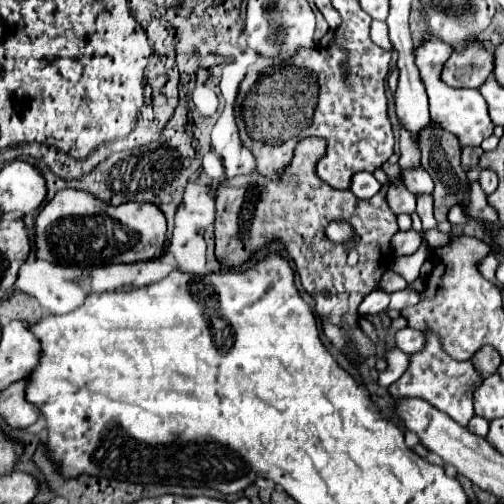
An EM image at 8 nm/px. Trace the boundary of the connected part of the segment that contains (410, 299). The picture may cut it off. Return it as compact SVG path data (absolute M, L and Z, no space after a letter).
M405 287L405 289L401 289L401 291L391 293L391 303L389 303L389 307L391 307L391 309L405 309L405 307L409 307L409 305L415 305L417 301L419 301L417 291Z

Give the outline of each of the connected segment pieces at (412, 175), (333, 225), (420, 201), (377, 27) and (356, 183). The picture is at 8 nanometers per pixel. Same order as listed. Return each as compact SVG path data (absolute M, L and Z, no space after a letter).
M419 167L419 169L403 169L403 183L415 195L433 191L433 179L429 177L429 173L423 167Z
M331 221L325 229L325 235L329 235L333 243L353 241L353 225L349 225L349 221Z
M431 195L417 197L417 213L421 213L423 229L431 229L431 227L437 225L437 221L433 217L433 199L431 199Z
M373 21L371 23L371 41L375 45L379 45L381 49L385 49L385 51L393 49L393 45L387 37L387 23L383 23L383 21Z
M355 173L353 175L353 185L349 189L359 199L369 199L369 197L373 197L381 189L381 183L371 173Z

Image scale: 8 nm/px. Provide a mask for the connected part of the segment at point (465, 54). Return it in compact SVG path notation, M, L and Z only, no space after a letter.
M477 43L465 47L461 53L453 53L449 57L449 61L445 63L443 67L443 83L449 85L449 87L479 87L493 71L493 65L491 65L491 53L485 51L485 49L479 49Z

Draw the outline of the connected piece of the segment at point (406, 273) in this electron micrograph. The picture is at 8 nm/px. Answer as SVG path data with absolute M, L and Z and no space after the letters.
M423 241L421 249L415 251L413 255L409 255L409 257L395 257L393 263L391 263L391 269L395 273L399 273L407 283L413 283L419 277L419 269L421 269L423 261L427 259L427 249L425 247L427 247L427 243Z

